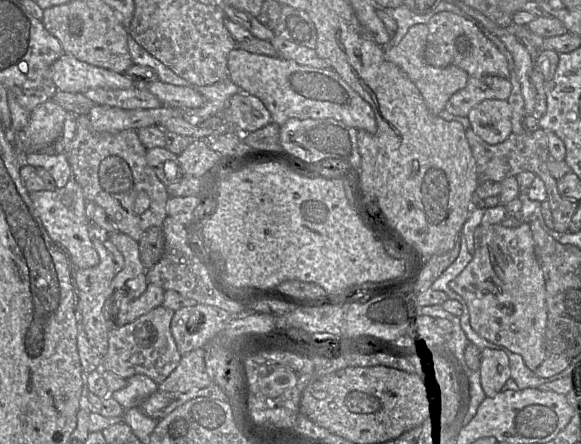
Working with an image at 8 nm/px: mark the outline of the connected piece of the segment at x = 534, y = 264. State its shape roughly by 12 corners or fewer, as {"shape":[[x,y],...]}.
{"shape":[[529,223],[480,224],[449,288],[472,329],[545,359],[545,280]]}

